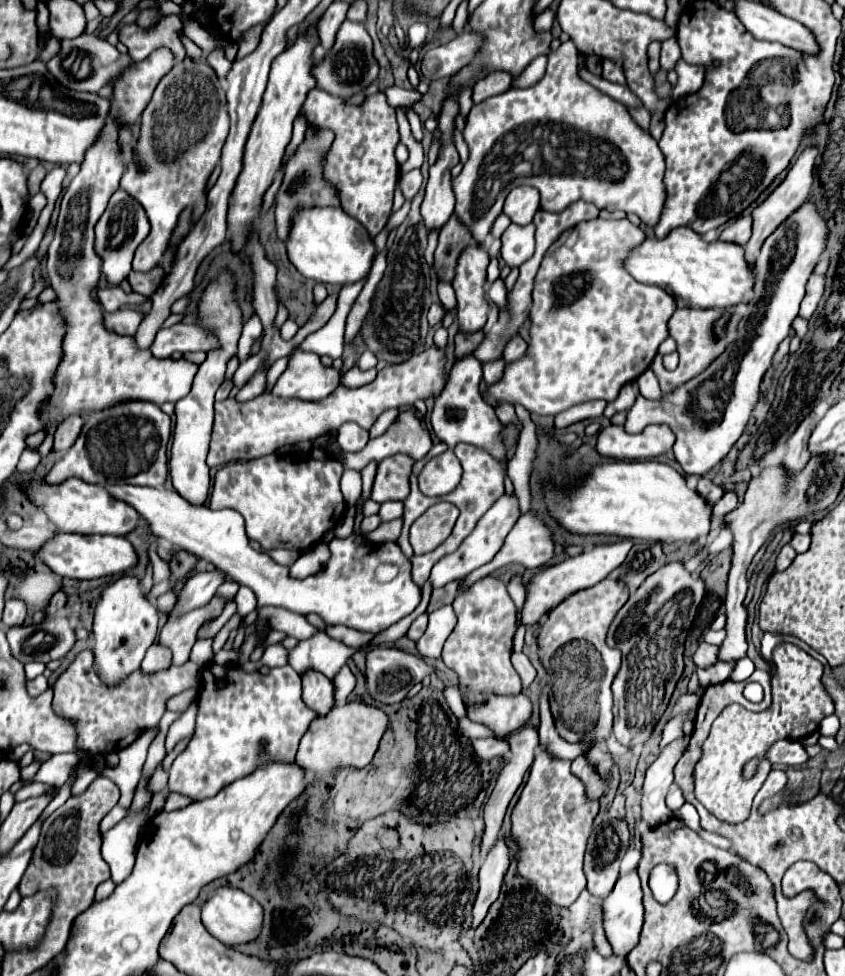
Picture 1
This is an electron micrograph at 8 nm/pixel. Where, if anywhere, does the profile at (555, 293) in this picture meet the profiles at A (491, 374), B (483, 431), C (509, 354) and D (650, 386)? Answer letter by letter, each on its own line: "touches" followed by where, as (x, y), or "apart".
A: touches (501, 376)
B: touches (485, 401)
C: touches (520, 356)
D: touches (641, 373)

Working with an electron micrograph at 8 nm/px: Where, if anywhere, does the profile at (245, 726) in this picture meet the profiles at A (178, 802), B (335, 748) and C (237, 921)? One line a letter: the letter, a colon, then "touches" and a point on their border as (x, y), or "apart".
A: touches (181, 793)
B: touches (301, 737)
C: apart

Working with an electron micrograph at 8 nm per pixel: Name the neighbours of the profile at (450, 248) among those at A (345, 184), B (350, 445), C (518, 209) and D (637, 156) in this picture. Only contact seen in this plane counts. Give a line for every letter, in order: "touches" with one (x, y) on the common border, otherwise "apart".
A: apart
B: apart
C: apart
D: touches (465, 227)

